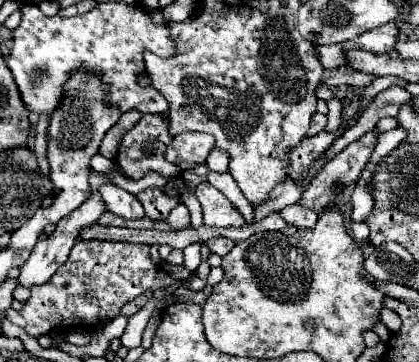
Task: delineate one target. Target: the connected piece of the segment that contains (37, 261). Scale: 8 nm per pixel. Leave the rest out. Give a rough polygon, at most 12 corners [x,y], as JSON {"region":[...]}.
{"region":[[90,171],[90,199],[36,243],[16,279],[22,287],[50,281],[68,259],[80,229],[98,221],[106,175]]}

